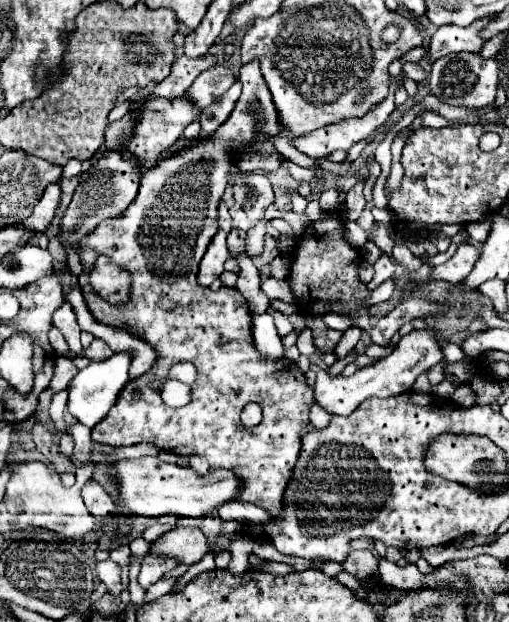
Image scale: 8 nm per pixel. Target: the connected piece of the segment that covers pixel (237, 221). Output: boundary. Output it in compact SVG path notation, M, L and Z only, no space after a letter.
M238 175L234 185L234 207L230 207L232 229L248 231L262 217L268 205L274 201L274 191L268 175Z

